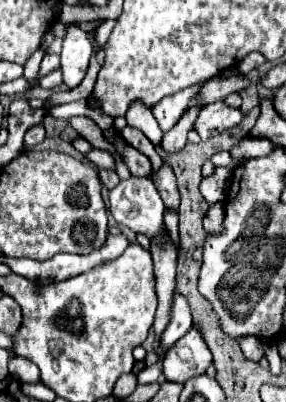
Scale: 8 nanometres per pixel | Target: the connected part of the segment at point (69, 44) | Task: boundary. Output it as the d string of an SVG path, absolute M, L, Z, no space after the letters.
M70 23L66 27L64 45L62 45L62 53L60 53L64 83L68 87L80 85L80 81L86 75L90 55L92 55L92 45L90 45L88 33L84 29L80 29L76 23Z

